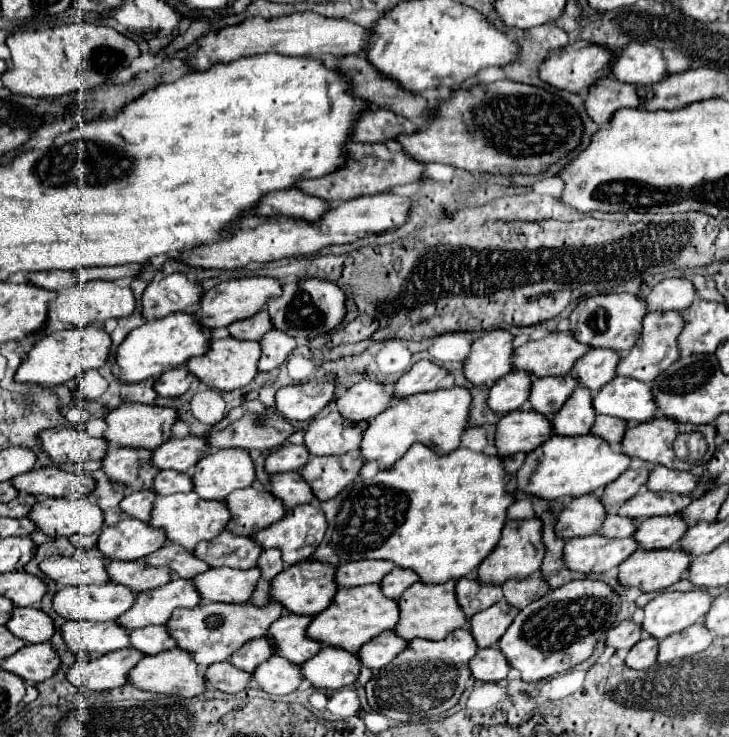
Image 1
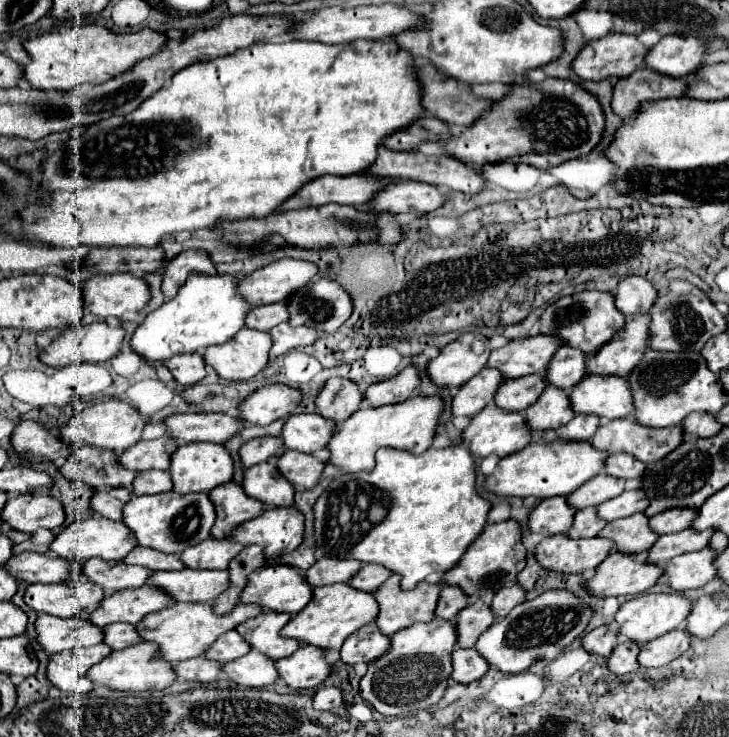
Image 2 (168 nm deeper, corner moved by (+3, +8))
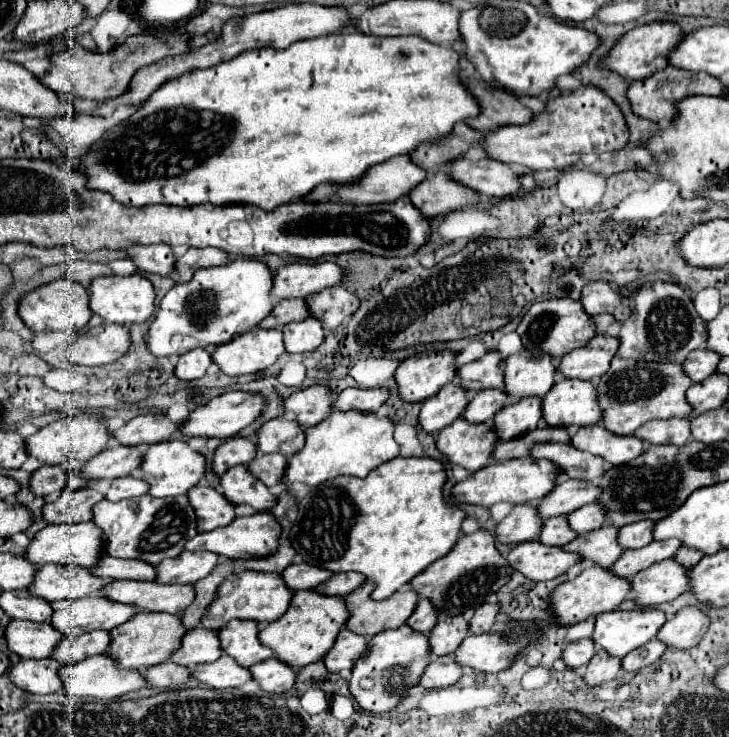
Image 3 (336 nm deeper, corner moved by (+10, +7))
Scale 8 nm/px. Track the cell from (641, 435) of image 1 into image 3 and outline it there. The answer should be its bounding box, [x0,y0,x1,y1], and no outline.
[571,424,643,466]

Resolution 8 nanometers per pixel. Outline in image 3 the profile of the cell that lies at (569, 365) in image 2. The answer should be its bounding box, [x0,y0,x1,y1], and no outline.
[503,352,555,398]

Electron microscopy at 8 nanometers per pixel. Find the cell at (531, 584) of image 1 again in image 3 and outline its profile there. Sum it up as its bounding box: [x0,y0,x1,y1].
[469,604,499,634]

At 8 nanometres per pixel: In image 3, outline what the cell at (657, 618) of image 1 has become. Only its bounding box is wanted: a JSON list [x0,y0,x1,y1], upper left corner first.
[591,608,667,658]

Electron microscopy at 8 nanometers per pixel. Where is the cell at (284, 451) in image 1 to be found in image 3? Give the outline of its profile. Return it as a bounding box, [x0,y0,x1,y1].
[213,438,257,476]

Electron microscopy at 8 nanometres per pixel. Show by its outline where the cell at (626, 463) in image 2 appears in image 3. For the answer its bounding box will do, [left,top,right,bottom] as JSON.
[531,442,605,482]

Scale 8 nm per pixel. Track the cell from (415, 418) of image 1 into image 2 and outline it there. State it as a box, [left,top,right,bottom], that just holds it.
[328,395,444,473]

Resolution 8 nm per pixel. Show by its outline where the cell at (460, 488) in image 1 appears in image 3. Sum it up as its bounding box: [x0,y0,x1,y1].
[289,458,465,600]

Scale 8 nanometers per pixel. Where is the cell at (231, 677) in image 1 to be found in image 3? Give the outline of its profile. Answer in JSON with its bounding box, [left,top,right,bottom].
[145,662,189,690]

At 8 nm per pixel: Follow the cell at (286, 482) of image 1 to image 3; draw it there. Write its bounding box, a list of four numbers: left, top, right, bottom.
[219,466,275,512]

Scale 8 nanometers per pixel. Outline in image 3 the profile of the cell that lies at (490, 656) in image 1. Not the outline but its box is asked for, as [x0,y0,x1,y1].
[419,654,463,690]

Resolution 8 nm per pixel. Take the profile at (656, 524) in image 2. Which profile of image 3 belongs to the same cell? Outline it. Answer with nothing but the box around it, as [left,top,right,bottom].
[619,522,655,550]

